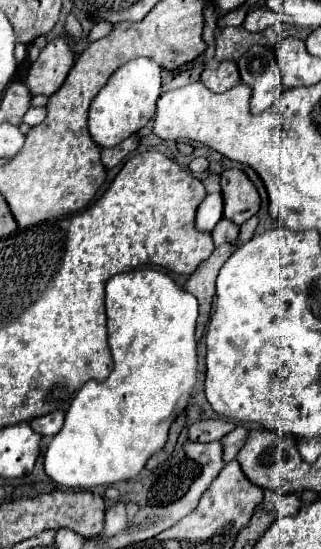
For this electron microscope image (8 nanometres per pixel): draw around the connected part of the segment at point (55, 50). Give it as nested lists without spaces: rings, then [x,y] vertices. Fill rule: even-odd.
[[[56,37],[52,39],[40,53],[40,57],[32,63],[26,85],[32,95],[50,97],[58,87],[62,87],[68,71],[74,65],[74,51],[68,39]]]

